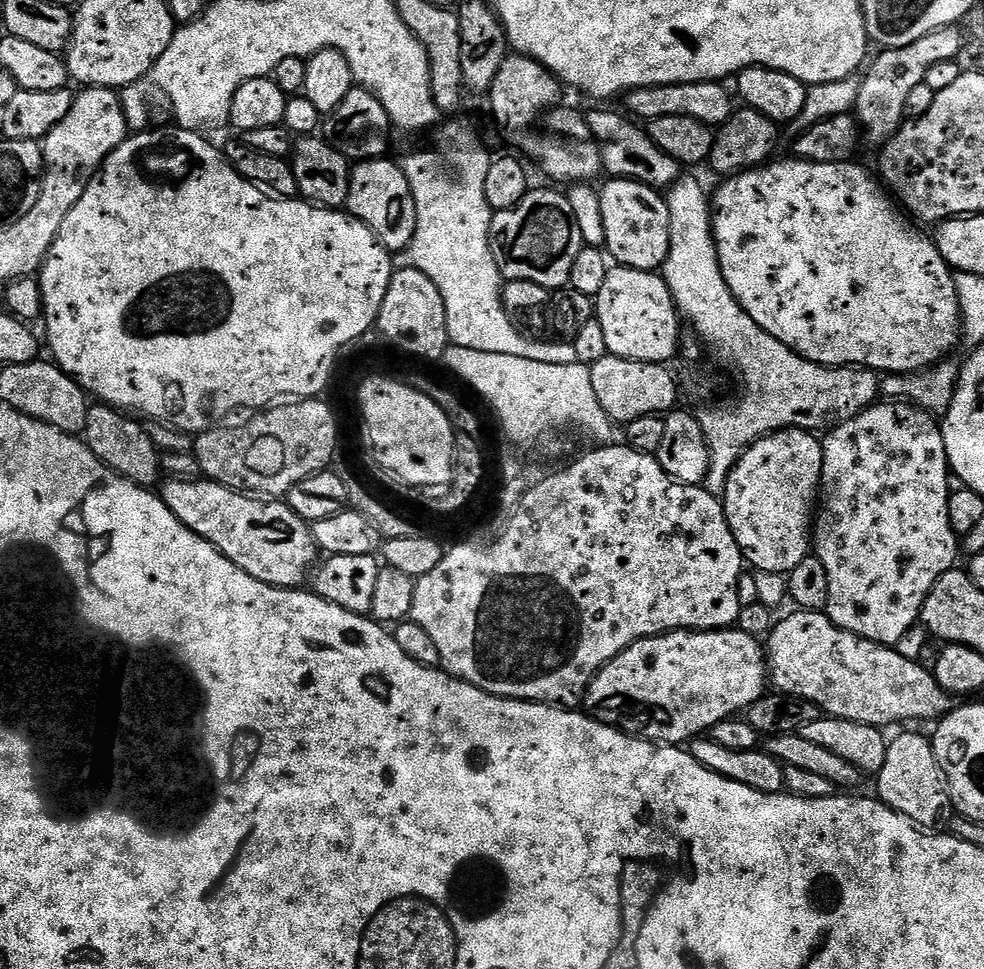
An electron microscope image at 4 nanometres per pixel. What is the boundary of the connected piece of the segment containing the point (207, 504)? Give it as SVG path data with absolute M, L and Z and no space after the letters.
M207 478L165 479L159 485L158 495L191 532L210 542L230 558L234 566L246 570L246 574L250 574L250 578L258 578L258 582L296 590L303 585L300 583L304 579L304 583L309 579L317 563L318 549L312 540L309 521L294 514L287 502L276 498L257 498L224 484L215 484Z

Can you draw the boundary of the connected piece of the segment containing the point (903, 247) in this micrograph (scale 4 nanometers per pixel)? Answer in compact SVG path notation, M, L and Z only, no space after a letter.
M777 159L763 165L759 170L737 172L735 176L727 177L721 183L724 185L714 192L712 237L716 239L722 278L726 280L726 286L730 286L734 298L744 307L746 314L750 314L750 318L754 318L754 322L758 322L758 326L766 330L766 334L778 338L778 342L815 364L823 364L829 368L870 368L877 374L898 376L936 367L947 357L944 355L955 348L956 343L961 343L962 325L954 272L936 249L935 243L929 237L927 240L919 232L921 229L897 207L893 197L882 187L881 181L873 173L872 177L866 169L859 168L856 162L815 164L813 160L791 159Z

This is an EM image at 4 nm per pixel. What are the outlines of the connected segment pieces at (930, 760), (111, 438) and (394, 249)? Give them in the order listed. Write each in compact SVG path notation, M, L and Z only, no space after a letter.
M904 732L901 736L891 737L886 760L882 762L882 770L875 773L874 780L878 799L917 826L932 826L928 824L934 823L943 814L944 807L949 807L948 785L927 735L924 737L916 732Z
M93 403L86 414L82 439L111 472L117 472L122 478L141 486L152 486L152 483L155 485L161 479L161 453L154 442L150 442L144 424L139 419L106 404Z
M392 158L361 160L351 165L350 194L347 211L367 226L388 249L389 253L405 252L412 244L418 222L418 210L414 206L414 194L410 182Z

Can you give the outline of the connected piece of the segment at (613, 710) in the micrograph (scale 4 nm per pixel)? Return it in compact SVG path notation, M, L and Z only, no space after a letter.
M735 627L721 628L715 632L664 632L660 636L648 636L644 640L634 642L626 651L619 652L609 664L604 665L592 678L583 697L583 711L597 720L600 724L610 724L619 728L629 736L639 736L642 740L650 740L660 746L680 746L689 740L695 740L701 734L707 733L714 726L714 722L722 722L727 716L743 713L759 696L765 695L764 680L766 684L766 652L761 641L755 636L737 630Z

